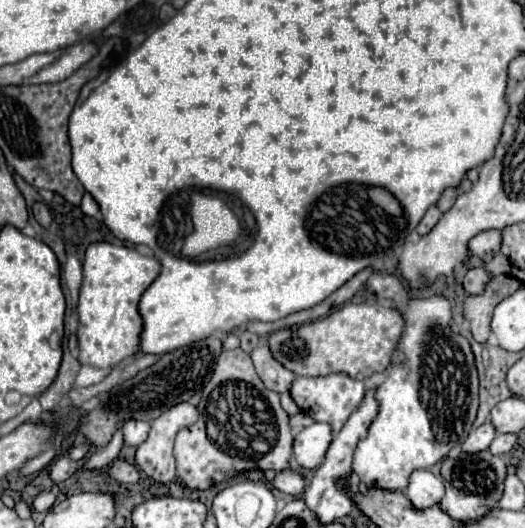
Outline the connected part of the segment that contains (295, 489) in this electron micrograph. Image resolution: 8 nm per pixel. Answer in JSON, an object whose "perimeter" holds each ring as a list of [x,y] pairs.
{"perimeter":[[[282,471],[274,477],[272,487],[280,489],[284,493],[290,493],[290,495],[300,495],[300,493],[304,493],[304,479],[302,479],[302,475],[298,475],[294,471]]]}

